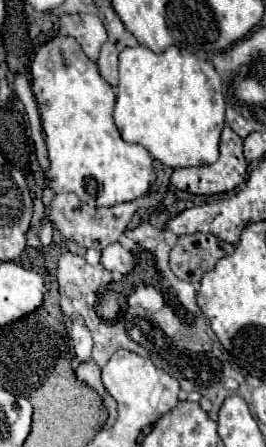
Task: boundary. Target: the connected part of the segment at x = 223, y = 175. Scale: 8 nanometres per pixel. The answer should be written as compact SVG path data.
M226 125L220 137L220 159L212 165L202 165L202 167L184 167L184 169L174 169L170 177L170 185L174 185L180 191L188 191L192 195L216 195L216 193L228 193L234 187L238 187L246 179L246 169L248 163L242 153L242 139Z

